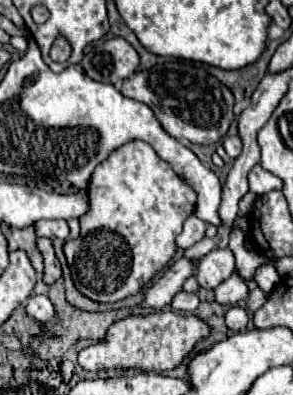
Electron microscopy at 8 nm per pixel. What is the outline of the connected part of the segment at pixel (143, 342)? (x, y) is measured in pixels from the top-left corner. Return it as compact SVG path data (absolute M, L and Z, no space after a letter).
M154 312L150 316L130 316L116 322L108 330L108 338L100 344L82 348L78 362L84 370L98 372L104 368L142 368L142 370L170 370L194 348L194 344L206 338L210 328L194 316L182 316L176 312Z

